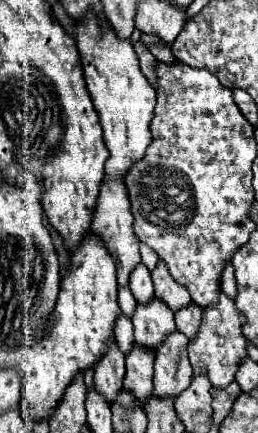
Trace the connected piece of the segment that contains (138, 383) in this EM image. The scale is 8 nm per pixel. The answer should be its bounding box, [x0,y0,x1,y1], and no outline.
[124,347,154,403]

